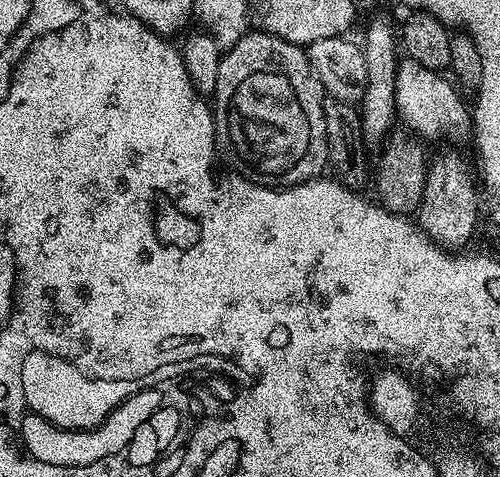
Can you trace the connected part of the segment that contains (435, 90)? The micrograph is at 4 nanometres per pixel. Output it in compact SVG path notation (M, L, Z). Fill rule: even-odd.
M404 56L395 76L395 111L398 120L403 120L404 130L419 139L428 137L431 141L439 141L442 137L448 137L451 141L463 141L467 137L468 140L473 129L472 114L463 106L458 93L460 90L443 76L442 72L421 67L421 63Z

